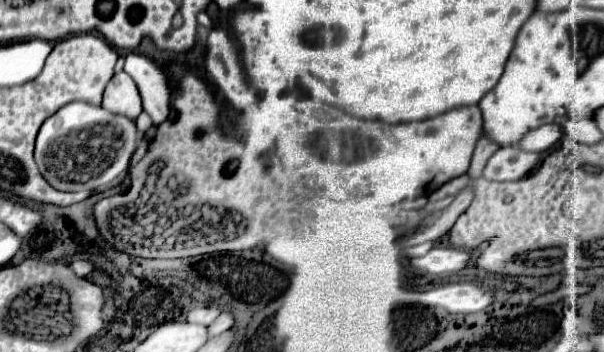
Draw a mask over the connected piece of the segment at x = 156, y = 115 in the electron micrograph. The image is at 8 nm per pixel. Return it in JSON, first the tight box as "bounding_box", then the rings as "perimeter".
{"bounding_box":[125,53,171,125],"perimeter":[[[129,53],[125,57],[125,73],[133,77],[141,99],[143,111],[147,111],[155,125],[163,123],[169,115],[171,103],[171,87],[163,75],[163,71],[147,57]]]}

